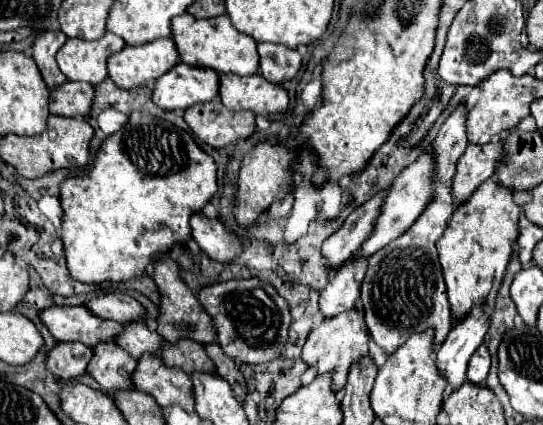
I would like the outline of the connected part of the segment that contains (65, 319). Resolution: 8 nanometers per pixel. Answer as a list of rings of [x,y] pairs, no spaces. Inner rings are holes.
[[[50,307],[42,311],[40,317],[48,325],[50,333],[64,343],[80,341],[88,347],[96,347],[98,343],[114,343],[122,333],[122,325],[96,317],[86,307]]]

